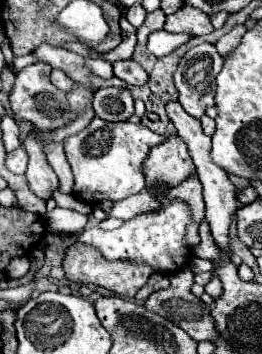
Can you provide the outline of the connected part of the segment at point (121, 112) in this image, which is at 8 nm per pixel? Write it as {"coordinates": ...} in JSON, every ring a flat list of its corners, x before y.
{"coordinates":[[99,88,95,90,93,98,93,110,95,116,101,120,109,122,119,122,119,120,129,120,133,114,133,96,127,88]]}

